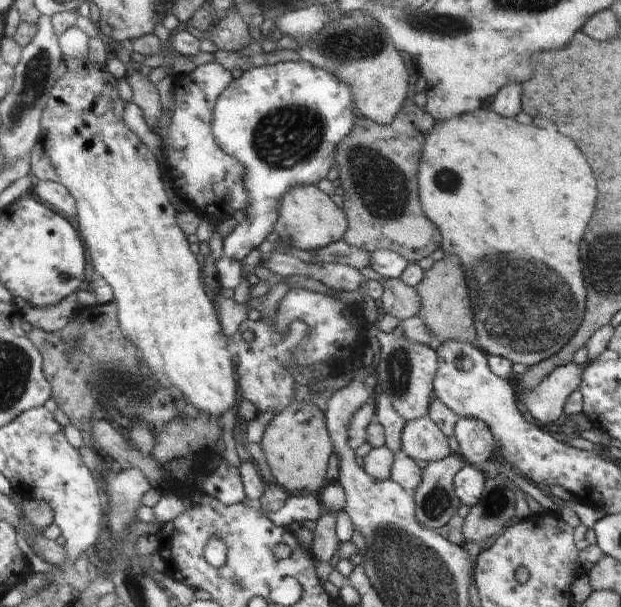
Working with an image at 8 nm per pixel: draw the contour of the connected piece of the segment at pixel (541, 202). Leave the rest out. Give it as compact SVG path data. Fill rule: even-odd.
M484 106L437 122L432 131L425 136L419 161L419 171L416 174L419 179L420 202L424 213L444 236L444 244L440 245L440 248L445 254L456 256L458 259L468 291L473 295L470 300L473 304L473 313L476 314L477 333L480 335L477 347L487 355L501 356L512 364L521 363L527 367L539 365L548 357L555 356L570 339L573 339L573 335L579 331L585 317L587 291L583 285L579 239L583 239L587 223L595 215L599 187L601 187L597 185L597 175L593 171L593 161L589 161L589 153L585 153L585 149L581 149L581 145L577 145L573 137L565 137L565 133L559 133L557 129L539 129L533 123L522 124L515 118L503 117L491 110L489 106ZM509 153L517 157L513 159L511 167L507 167L509 163L505 159Z

